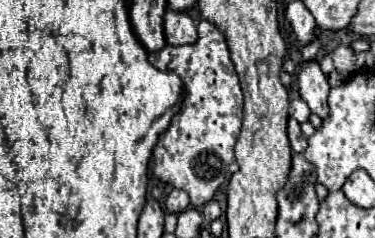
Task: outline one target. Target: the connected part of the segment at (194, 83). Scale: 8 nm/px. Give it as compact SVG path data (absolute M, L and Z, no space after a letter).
M201 20L197 30L199 40L195 44L167 44L159 52L151 52L149 62L159 70L175 72L185 84L181 112L161 134L153 150L153 174L161 182L185 190L191 198L191 206L201 210L239 170L233 148L241 130L243 94L235 66L229 58L225 36L207 20Z

